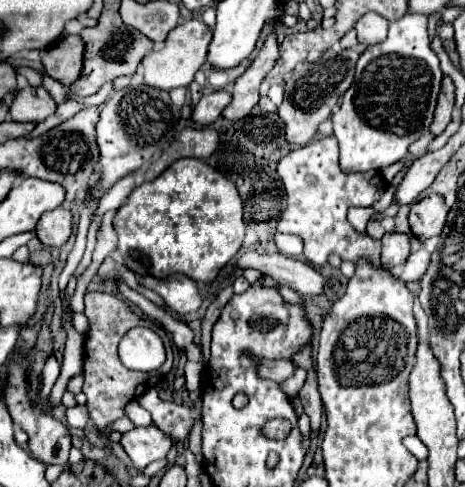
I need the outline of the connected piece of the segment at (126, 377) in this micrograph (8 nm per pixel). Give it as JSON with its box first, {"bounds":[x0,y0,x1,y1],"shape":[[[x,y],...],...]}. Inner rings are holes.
{"bounds":[83,292,173,436],"shape":[[[87,292],[85,294],[85,316],[89,318],[89,334],[85,338],[85,370],[83,370],[85,384],[83,384],[83,392],[87,397],[87,408],[89,408],[91,420],[97,424],[97,430],[103,436],[107,436],[105,426],[123,416],[123,406],[127,402],[139,398],[149,388],[157,386],[157,382],[161,382],[163,376],[171,370],[173,342],[169,340],[169,334],[161,326],[151,322],[151,328],[163,338],[163,342],[167,346],[167,360],[155,372],[135,372],[135,370],[129,370],[121,364],[121,360],[117,356],[117,344],[121,342],[121,338],[125,336],[127,330],[131,330],[135,326],[147,326],[147,322],[137,318],[127,308],[127,304],[123,300],[119,300],[111,294],[103,294],[103,292]]]}

